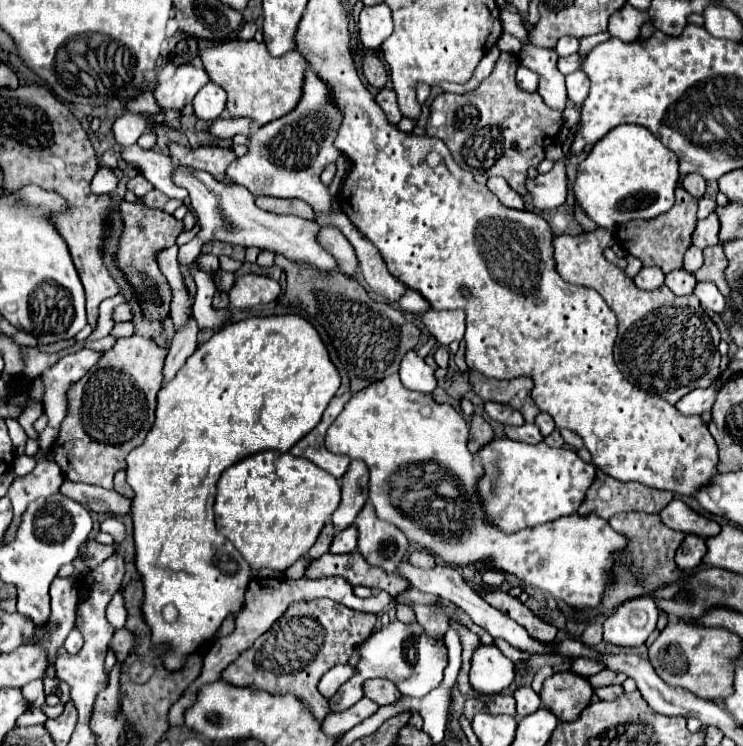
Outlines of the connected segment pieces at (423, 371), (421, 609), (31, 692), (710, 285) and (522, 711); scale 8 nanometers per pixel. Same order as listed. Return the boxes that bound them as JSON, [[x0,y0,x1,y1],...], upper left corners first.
[[400,350,438,394],[412,604,450,636],[22,680,44,706],[694,282,724,312],[514,686,540,716]]

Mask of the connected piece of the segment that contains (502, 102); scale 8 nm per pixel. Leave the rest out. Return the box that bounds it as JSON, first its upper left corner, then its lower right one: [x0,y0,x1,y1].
[426,52,563,198]

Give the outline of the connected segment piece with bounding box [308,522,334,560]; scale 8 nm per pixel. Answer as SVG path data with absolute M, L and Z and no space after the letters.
M328 522L328 524L324 526L324 530L320 532L316 544L310 548L308 556L316 560L316 558L320 558L322 554L326 554L328 548L330 548L330 544L332 544L332 538L334 538L334 526L332 526L332 522Z

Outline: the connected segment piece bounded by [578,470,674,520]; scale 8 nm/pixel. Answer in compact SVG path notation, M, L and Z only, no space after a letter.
M596 472L596 480L592 482L592 486L586 492L586 498L582 502L582 506L578 508L580 516L590 516L596 514L604 520L608 520L614 514L620 512L648 512L648 514L658 514L670 500L674 498L672 492L664 492L664 490L656 490L656 488L648 488L644 484L638 482L620 482L614 480L610 476L606 476L604 472Z

